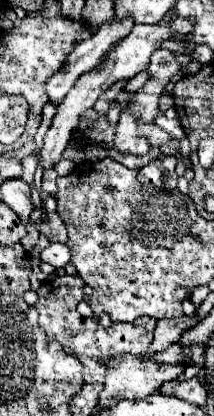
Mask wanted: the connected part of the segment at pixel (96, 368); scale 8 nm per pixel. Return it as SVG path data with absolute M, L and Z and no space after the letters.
M57 276L49 282L45 282L37 294L39 300L35 302L35 310L39 312L39 326L45 330L49 340L57 340L67 354L73 354L81 358L81 362L87 366L87 382L103 382L105 380L105 366L109 358L119 354L135 354L143 356L147 348L153 342L153 330L157 320L151 316L141 316L133 322L111 324L111 328L103 328L95 318L83 318L75 306L83 300L83 278L77 276Z

